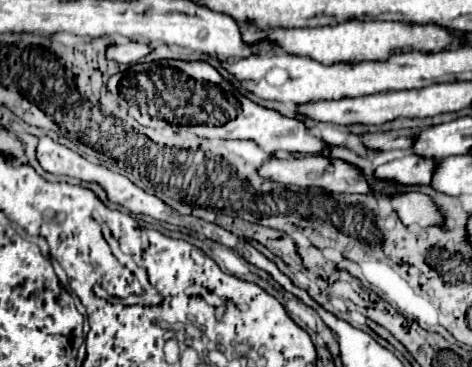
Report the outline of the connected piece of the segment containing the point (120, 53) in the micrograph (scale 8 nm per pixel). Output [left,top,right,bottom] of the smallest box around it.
[108,42,150,64]

